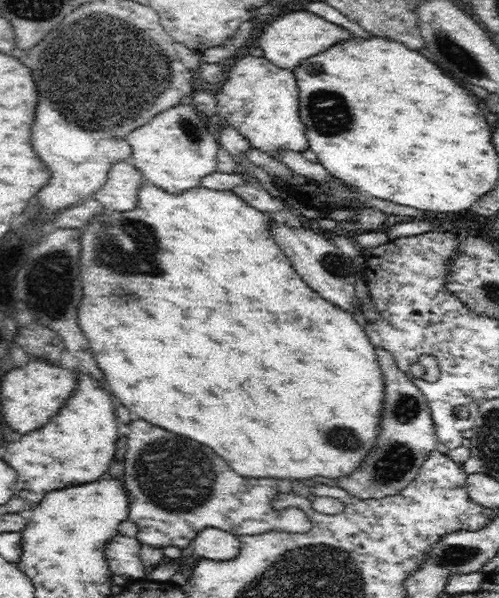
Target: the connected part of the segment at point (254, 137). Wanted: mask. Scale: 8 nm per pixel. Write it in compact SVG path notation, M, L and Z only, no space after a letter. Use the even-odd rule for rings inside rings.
M242 53L239 55L239 58L234 59L233 63L230 66L229 71L225 73L225 79L219 85L219 89L216 93L216 114L220 117L220 119L224 119L230 124L230 126L234 127L249 143L254 147L259 149L259 151L264 151L265 153L271 155L272 157L279 159L279 150L293 150L298 153L302 153L308 147L308 139L306 136L306 127L305 124L301 121L300 113L299 113L299 88L296 82L296 75L293 73L293 70L283 69L275 64L272 64L265 56L255 57L249 53Z

